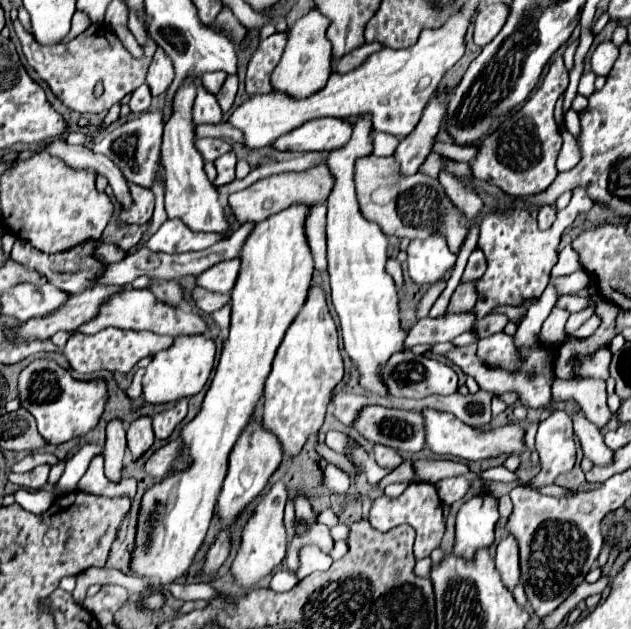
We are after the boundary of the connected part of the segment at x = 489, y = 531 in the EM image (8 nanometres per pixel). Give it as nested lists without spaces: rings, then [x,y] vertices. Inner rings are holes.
[[[484,492],[466,500],[456,516],[454,554],[472,558],[478,548],[488,548],[494,542],[494,526],[498,518],[496,496]]]

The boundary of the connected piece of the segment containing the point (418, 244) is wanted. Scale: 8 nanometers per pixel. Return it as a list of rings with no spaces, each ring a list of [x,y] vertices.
[[[430,236],[426,240],[412,240],[406,248],[408,276],[416,284],[438,282],[456,262],[456,256],[446,248],[442,236]]]

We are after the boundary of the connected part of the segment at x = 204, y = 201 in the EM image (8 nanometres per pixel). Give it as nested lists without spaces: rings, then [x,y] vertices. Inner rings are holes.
[[[196,74],[188,76],[172,98],[172,116],[164,126],[162,142],[162,162],[164,162],[164,180],[166,180],[166,214],[168,218],[182,220],[192,232],[216,232],[224,238],[230,236],[230,226],[224,216],[224,208],[218,200],[218,192],[204,172],[204,158],[196,148],[194,122],[192,122],[192,104],[196,96]]]

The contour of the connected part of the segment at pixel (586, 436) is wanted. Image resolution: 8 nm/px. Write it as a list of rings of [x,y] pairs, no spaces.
[[[576,412],[572,416],[572,426],[574,426],[574,434],[584,450],[584,456],[590,458],[594,464],[606,466],[612,462],[612,450],[606,448],[600,430],[584,416],[584,412]]]

